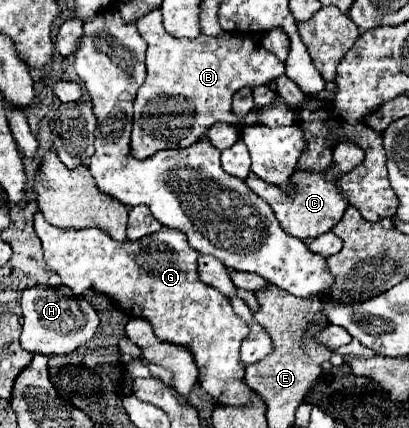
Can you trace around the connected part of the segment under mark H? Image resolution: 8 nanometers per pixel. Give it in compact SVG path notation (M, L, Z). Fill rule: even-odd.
M35 285L23 291L21 297L23 309L23 331L21 331L21 347L31 353L41 355L67 355L77 347L83 347L97 331L99 317L95 309L83 299L69 291L69 287L49 287Z

